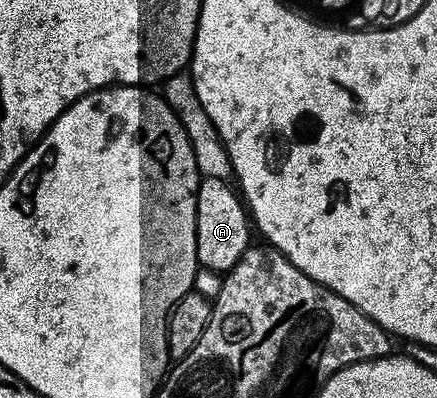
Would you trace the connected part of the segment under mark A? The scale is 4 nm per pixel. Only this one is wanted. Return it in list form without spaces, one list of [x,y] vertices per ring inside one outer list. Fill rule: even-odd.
[[[218,174],[199,179],[196,194],[196,254],[201,267],[225,274],[236,266],[236,262],[240,262],[247,248],[251,247],[252,221],[243,197],[222,180],[225,179]]]

